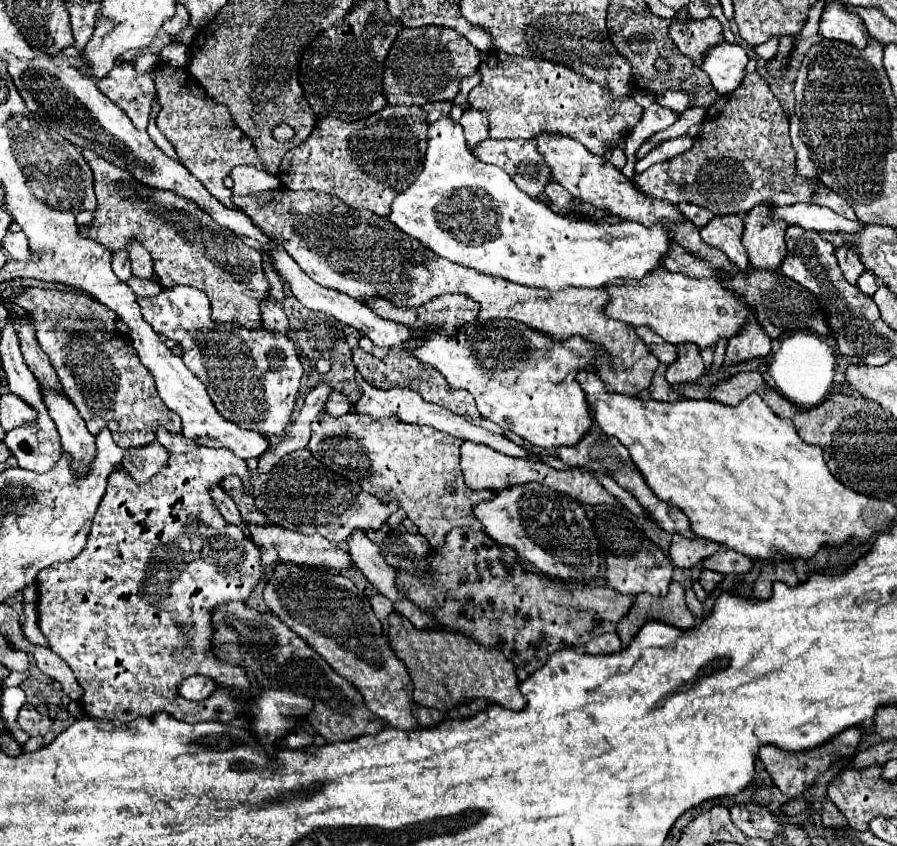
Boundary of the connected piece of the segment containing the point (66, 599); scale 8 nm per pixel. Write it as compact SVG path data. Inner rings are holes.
M203 447L195 453L169 453L167 465L143 485L131 481L125 469L113 469L83 551L69 563L55 563L39 571L39 627L51 651L75 673L83 689L83 711L89 717L133 721L141 715L167 711L185 723L231 723L245 709L247 699L231 695L235 689L251 689L245 669L219 661L211 651L209 611L219 603L245 601L253 585L263 577L259 549L243 537L239 527L225 521L211 497L211 487L221 485L227 475L249 481L251 469L247 461L235 457L229 449ZM191 675L211 677L219 697L203 701L179 697L179 681Z

